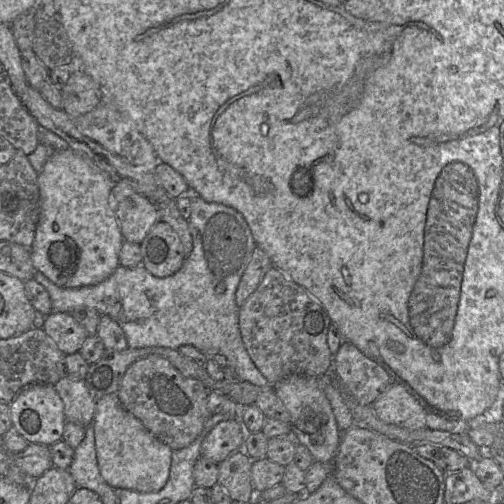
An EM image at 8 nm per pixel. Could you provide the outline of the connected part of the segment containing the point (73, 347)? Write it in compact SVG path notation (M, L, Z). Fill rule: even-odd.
M51 312L45 316L43 330L66 355L78 352L88 334L72 313Z

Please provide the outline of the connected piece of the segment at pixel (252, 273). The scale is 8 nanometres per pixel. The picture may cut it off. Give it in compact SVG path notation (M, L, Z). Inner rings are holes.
M256 246L250 262L241 276L237 291L236 304L240 307L246 299L256 290L261 280L269 269L273 266L271 259L263 249Z

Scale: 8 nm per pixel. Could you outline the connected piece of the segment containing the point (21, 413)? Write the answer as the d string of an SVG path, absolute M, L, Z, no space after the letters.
M33 384L21 390L10 404L10 418L16 430L30 443L50 446L62 440L66 421L64 403L54 385Z

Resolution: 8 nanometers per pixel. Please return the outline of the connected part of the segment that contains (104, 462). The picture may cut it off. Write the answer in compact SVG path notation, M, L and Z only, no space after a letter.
M117 393L96 401L93 426L98 468L106 483L114 488L142 493L157 492L165 486L170 473L172 449L125 410Z

